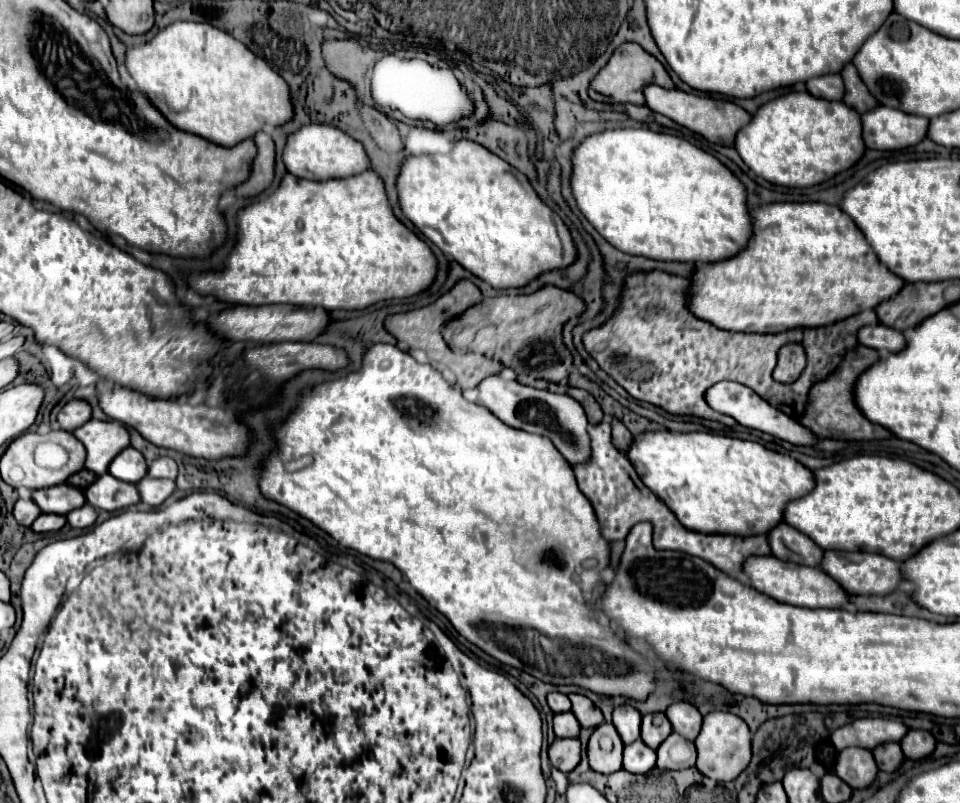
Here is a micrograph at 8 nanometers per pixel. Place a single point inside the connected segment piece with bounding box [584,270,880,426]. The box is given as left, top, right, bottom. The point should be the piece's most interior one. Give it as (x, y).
(654, 347)

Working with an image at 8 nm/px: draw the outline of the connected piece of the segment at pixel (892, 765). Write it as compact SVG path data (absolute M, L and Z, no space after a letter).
M880 744L874 748L872 754L874 754L878 768L888 774L896 772L900 768L900 764L904 762L904 754L902 754L900 744Z

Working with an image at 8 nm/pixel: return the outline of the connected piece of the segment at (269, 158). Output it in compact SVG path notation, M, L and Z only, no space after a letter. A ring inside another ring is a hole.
M258 132L254 136L254 140L258 144L258 156L254 160L252 174L242 186L236 188L238 196L244 196L244 198L252 198L252 196L262 194L274 180L274 166L276 166L274 140L264 132Z

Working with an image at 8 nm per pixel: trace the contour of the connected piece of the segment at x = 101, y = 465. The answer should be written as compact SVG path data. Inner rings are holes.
M88 420L74 430L74 436L86 446L86 468L98 476L108 472L112 458L130 446L130 432L116 420Z

